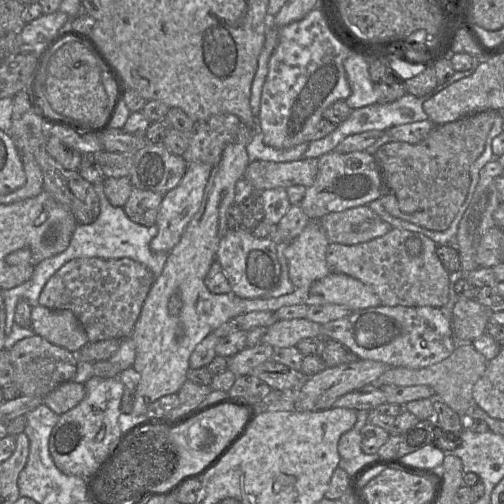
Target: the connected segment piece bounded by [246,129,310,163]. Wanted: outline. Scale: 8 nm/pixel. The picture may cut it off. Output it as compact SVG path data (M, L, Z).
M255 129L246 150L250 163L254 161L291 162L303 158L309 143L303 142L288 149L276 149L266 145L263 133L259 129Z

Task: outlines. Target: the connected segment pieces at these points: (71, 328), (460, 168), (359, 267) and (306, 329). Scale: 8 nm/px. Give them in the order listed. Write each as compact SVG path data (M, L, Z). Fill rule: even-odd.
M38 304L31 310L31 328L34 334L73 353L89 342L83 326L69 310L50 309Z
M483 111L436 125L417 144L391 142L373 155L380 174L378 200L393 217L432 231L445 230L463 204L470 186L470 167L482 154L498 111Z
M392 228L383 236L370 241L353 244L329 244L326 250L326 262L330 272L349 275L368 285L387 306L431 306L440 308L448 302L450 273L445 269L436 254L437 244L423 234Z
M306 318L279 320L267 328L261 343L287 348L304 338L321 338L321 324Z

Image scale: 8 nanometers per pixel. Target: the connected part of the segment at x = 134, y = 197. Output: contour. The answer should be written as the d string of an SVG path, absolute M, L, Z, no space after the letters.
M133 187L131 195L123 206L127 217L142 226L156 225L159 206L164 195Z

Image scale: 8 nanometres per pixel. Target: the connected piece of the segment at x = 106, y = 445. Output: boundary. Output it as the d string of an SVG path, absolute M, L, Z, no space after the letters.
M93 376L84 384L86 395L74 408L60 415L49 440L55 465L66 475L86 478L114 448L123 428L121 399L125 386L119 379Z

